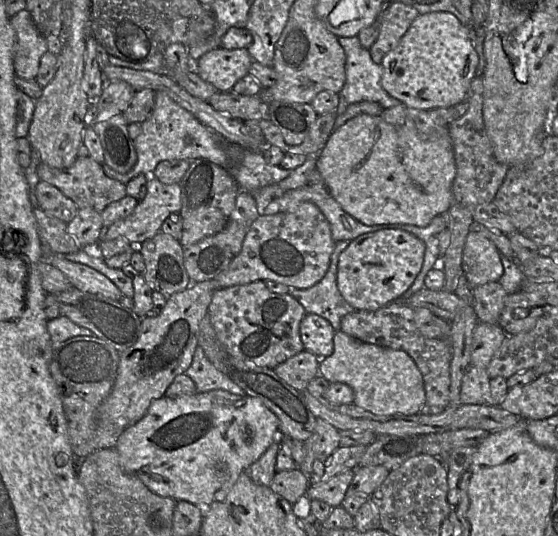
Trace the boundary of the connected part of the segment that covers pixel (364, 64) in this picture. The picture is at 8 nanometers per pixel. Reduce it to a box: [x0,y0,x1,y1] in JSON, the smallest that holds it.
[338,36,401,109]

